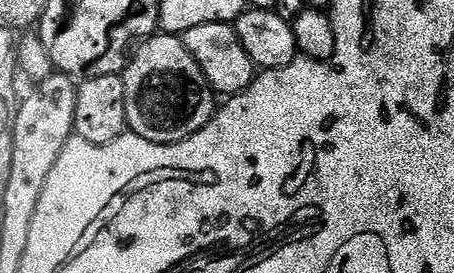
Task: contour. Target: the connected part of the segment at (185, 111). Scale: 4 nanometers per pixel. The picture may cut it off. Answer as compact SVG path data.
M159 31L154 37L138 42L121 76L125 89L125 115L128 130L141 139L149 139L158 145L172 145L189 139L189 135L201 131L201 127L205 127L205 123L211 121L211 116L217 108L217 94L205 79L201 67L197 67L193 55L185 51L182 36Z

